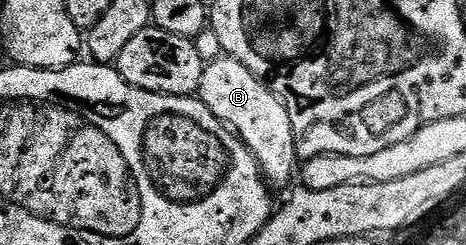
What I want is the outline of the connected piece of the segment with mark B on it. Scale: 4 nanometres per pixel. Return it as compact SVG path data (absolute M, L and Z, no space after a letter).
M229 56L209 63L202 72L200 100L254 153L258 168L271 187L289 187L293 178L295 181L300 159L294 143L292 120L288 120L284 104L280 104L277 96L256 75L248 72L244 64Z

